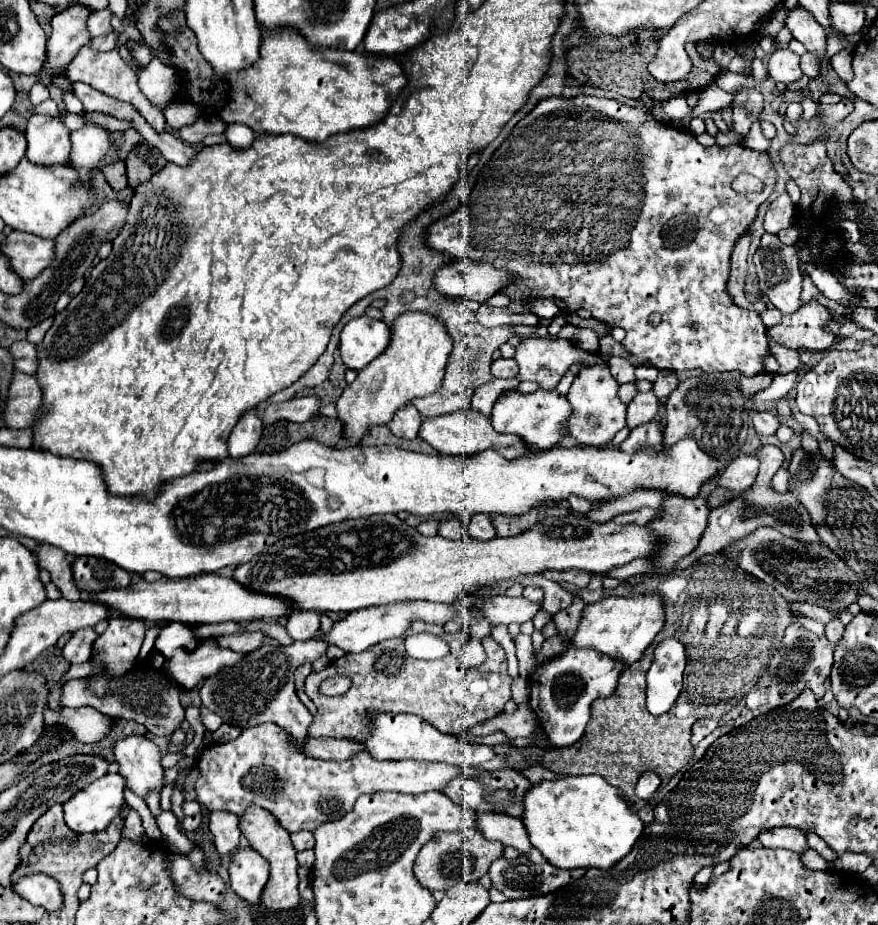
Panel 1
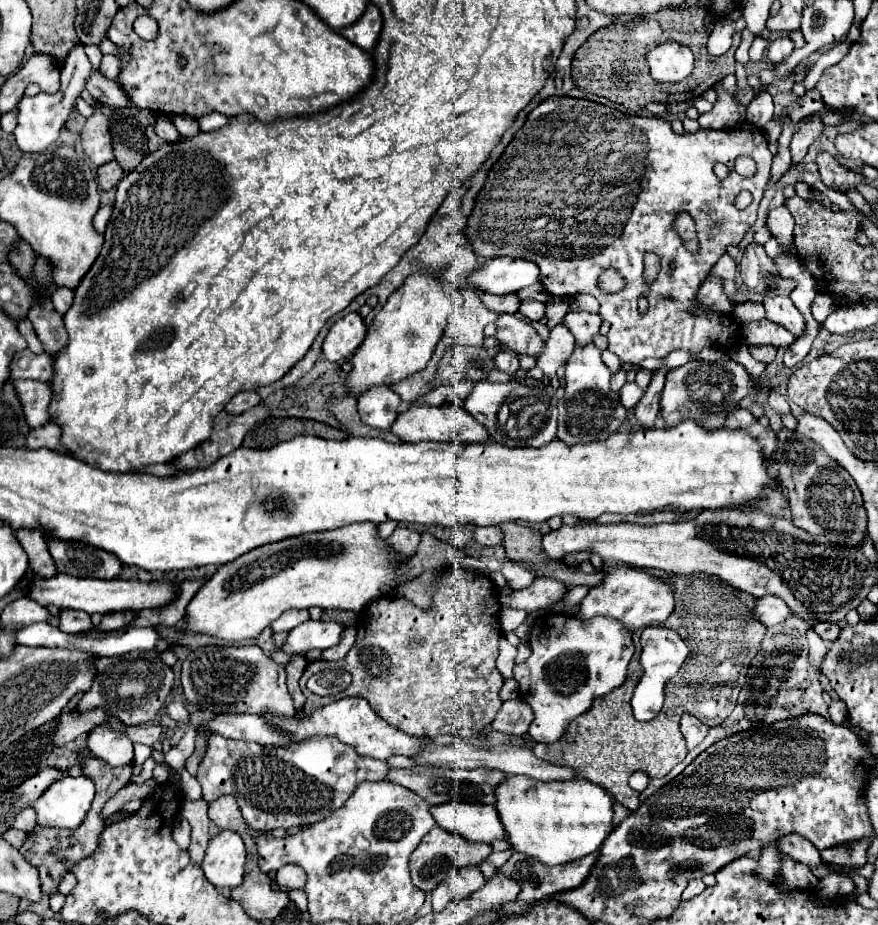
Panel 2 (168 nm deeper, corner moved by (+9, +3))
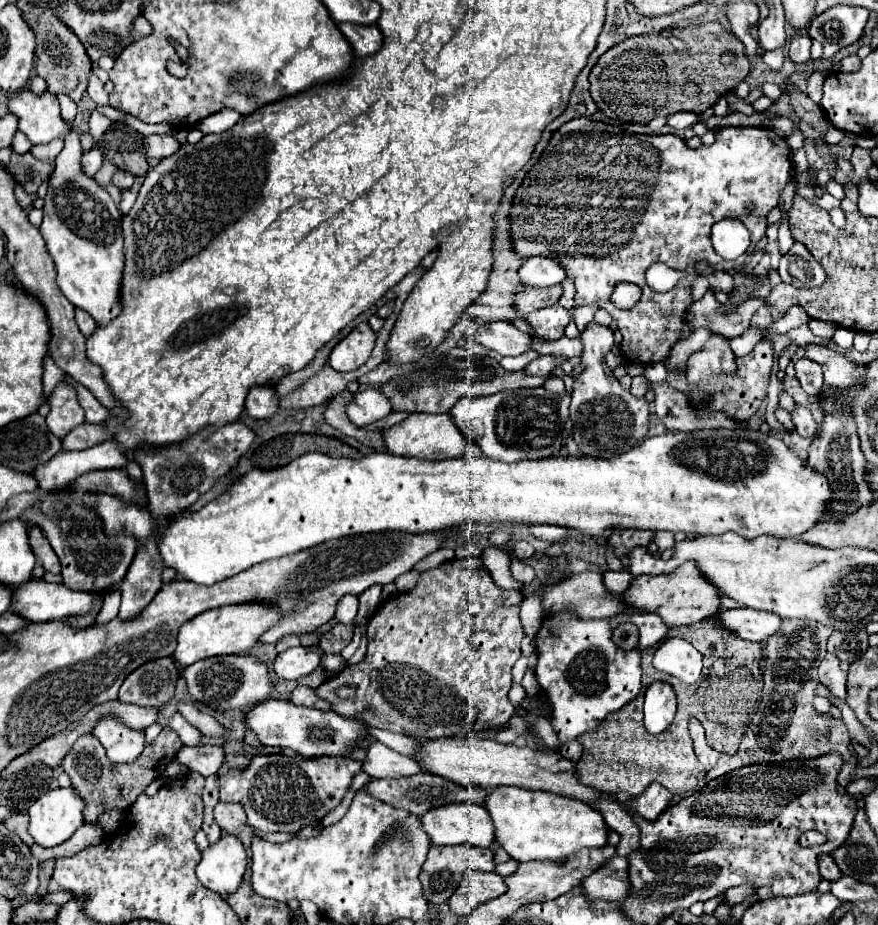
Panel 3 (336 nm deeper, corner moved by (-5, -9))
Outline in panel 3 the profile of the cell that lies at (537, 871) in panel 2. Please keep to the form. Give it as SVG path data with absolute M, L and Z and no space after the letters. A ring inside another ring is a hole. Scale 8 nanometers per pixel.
M614 854L608 864L582 878L578 888L592 900L622 900L628 894L628 860Z

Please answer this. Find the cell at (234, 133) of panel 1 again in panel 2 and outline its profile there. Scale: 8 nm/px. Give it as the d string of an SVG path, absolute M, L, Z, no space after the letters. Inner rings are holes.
M210 112L210 114L198 118L198 124L200 124L200 130L202 130L202 132L216 130L216 128L224 126L226 122L228 122L228 118L226 118L224 114L218 114L218 112Z

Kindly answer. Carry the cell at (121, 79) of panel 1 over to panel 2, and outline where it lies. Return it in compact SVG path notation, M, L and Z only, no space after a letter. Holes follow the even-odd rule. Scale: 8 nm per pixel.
M94 72L92 78L88 78L86 82L86 90L104 106L110 108L126 108L130 106L128 96L124 94L124 90L120 88L120 84L116 80L108 80L104 78L100 72Z

